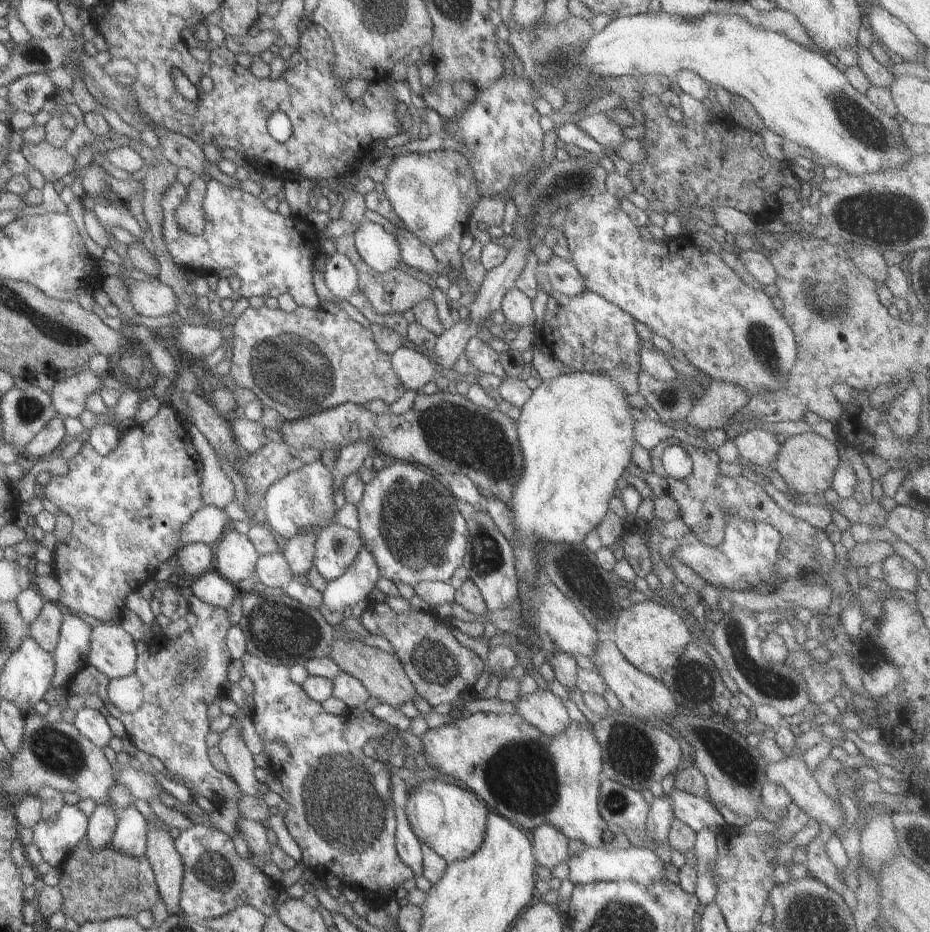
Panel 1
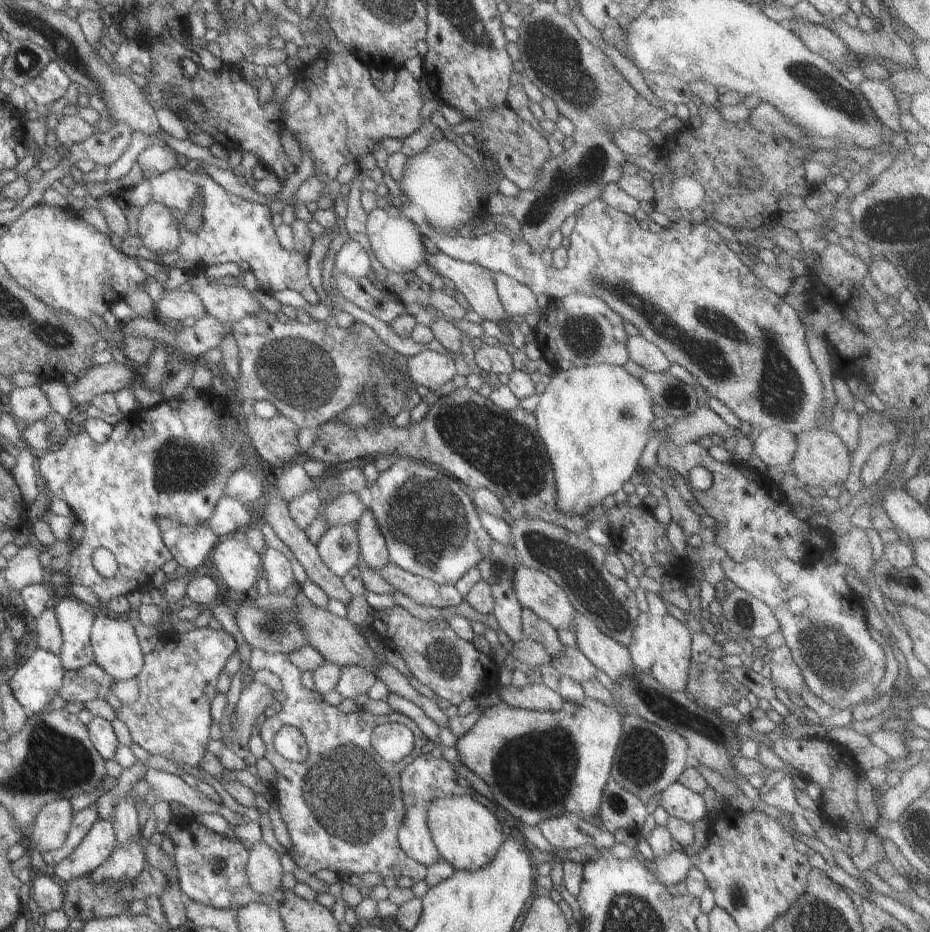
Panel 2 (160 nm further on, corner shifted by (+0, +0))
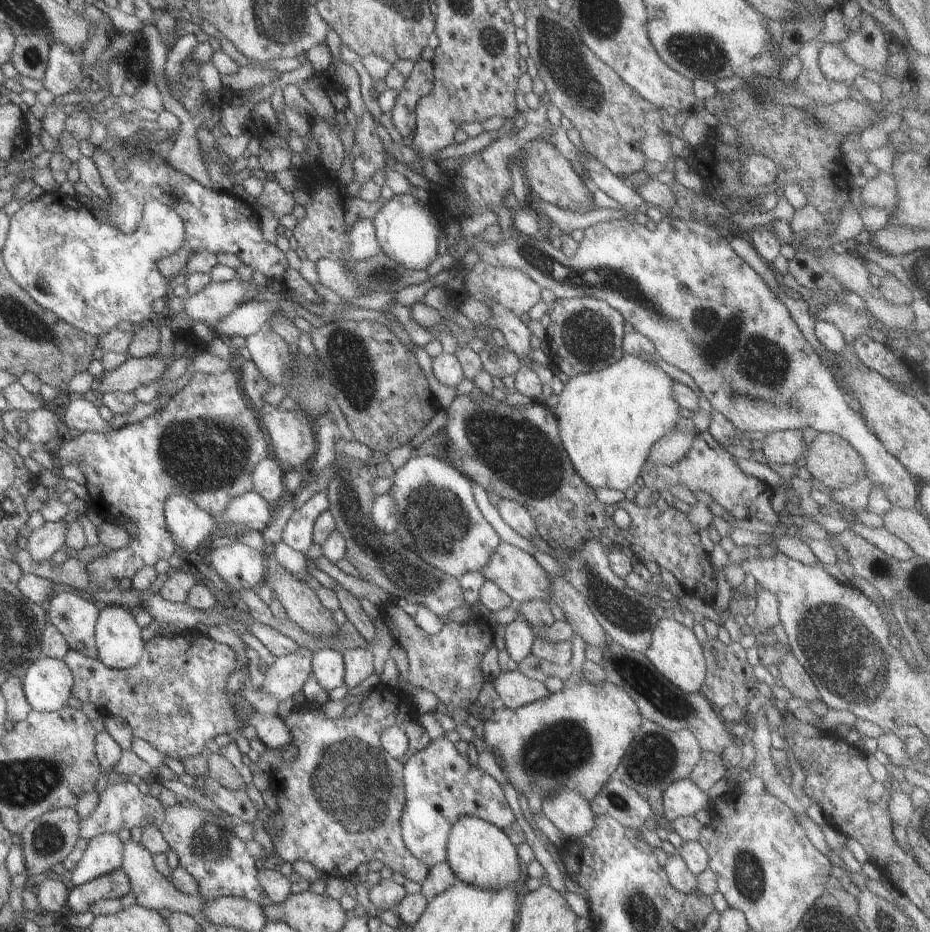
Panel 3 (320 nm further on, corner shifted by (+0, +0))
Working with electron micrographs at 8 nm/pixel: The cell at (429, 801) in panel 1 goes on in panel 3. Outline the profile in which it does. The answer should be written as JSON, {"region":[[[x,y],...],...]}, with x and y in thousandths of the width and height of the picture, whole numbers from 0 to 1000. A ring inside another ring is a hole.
{"region":[[[498,873],[483,886],[478,912],[478,925],[488,942],[500,948],[509,948],[515,953],[534,954],[558,943],[559,933],[555,910],[539,888],[534,888],[513,876]]]}

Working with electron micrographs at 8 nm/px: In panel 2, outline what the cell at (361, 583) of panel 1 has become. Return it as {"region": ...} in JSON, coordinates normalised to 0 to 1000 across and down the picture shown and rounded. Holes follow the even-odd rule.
{"region":[[[394,543],[383,561],[385,592],[389,597],[390,605],[401,614],[405,614],[417,603],[414,579],[405,567],[401,552],[395,547]]]}

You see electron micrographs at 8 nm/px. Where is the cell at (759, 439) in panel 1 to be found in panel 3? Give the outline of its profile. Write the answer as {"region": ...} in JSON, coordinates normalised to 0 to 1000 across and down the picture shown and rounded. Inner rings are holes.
{"region":[[[840,461],[824,466],[819,470],[818,485],[827,497],[853,499],[860,489],[865,489],[868,479],[859,461]]]}

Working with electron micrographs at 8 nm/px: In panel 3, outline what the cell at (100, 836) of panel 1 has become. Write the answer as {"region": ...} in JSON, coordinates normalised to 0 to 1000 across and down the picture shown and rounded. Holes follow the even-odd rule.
{"region":[[[124,895],[100,897],[89,910],[87,921],[74,933],[74,944],[80,952],[91,948],[109,938],[129,931],[132,908]]]}

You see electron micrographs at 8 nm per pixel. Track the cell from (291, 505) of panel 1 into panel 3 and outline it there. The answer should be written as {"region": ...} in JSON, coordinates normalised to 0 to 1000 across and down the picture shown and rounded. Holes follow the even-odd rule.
{"region":[[[347,527],[337,530],[325,543],[316,546],[302,571],[302,582],[319,592],[329,592],[335,584],[335,565],[339,556],[353,545]]]}

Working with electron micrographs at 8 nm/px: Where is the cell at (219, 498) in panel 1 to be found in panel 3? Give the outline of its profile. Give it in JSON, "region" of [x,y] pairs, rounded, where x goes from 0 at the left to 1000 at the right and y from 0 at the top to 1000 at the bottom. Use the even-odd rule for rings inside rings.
{"region":[[[290,489],[272,498],[272,502],[268,506],[270,528],[274,528],[287,540],[297,539],[308,530],[304,524],[305,509],[300,502],[298,494]]]}

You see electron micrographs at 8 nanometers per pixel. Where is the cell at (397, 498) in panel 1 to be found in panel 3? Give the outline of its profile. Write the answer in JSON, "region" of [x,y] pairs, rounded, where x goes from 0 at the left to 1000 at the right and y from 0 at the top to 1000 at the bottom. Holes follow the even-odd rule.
{"region":[[[442,489],[423,506],[416,530],[427,543],[427,564],[423,571],[438,592],[474,614],[481,620],[492,620],[503,613],[519,609],[538,584],[532,569],[516,552],[506,529],[505,515],[485,502],[476,492],[466,489]]]}

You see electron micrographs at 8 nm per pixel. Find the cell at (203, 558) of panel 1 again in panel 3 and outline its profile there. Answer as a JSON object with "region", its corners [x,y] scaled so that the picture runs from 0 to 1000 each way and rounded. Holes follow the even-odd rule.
{"region":[[[186,530],[176,539],[176,562],[190,592],[209,599],[210,589],[223,576],[229,575],[229,556],[216,549],[197,530]]]}

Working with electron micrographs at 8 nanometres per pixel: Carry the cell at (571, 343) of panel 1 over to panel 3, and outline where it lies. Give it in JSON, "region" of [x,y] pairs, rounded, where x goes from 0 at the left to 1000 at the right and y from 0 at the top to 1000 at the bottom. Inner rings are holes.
{"region":[[[635,319],[597,321],[592,326],[585,365],[590,374],[591,388],[601,399],[614,405],[644,398],[669,384],[668,365],[672,357],[666,335]]]}

